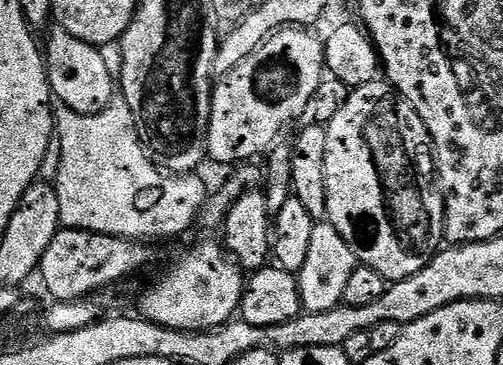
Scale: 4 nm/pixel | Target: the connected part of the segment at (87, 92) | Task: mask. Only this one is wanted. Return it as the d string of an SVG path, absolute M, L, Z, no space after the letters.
M55 30L47 40L47 48L45 44L45 63L51 95L62 107L77 114L97 114L116 99L117 80L110 76L96 45L73 38L68 32Z

